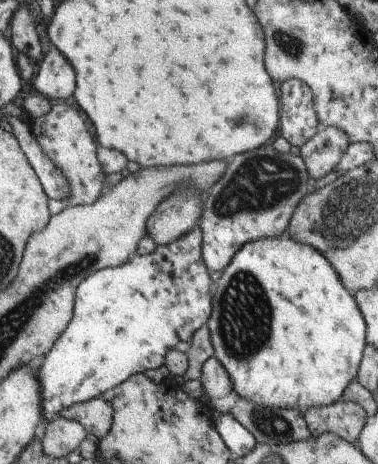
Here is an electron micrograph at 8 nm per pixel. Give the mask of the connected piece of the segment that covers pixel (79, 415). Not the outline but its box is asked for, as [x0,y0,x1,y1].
[59,397,114,440]

